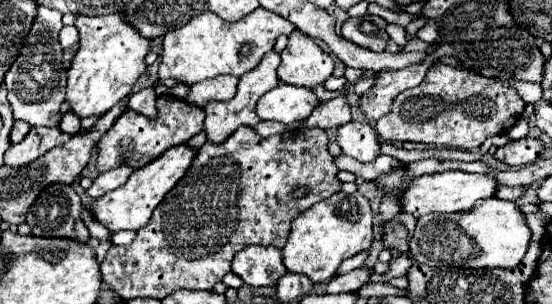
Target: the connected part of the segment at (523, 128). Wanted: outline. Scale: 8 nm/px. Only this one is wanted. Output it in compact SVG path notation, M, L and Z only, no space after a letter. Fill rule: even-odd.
M519 118L517 122L515 122L515 126L511 128L511 130L507 130L505 134L511 138L511 140L517 140L517 138L523 138L523 136L527 136L527 132L529 132L529 126L527 126L527 118Z

